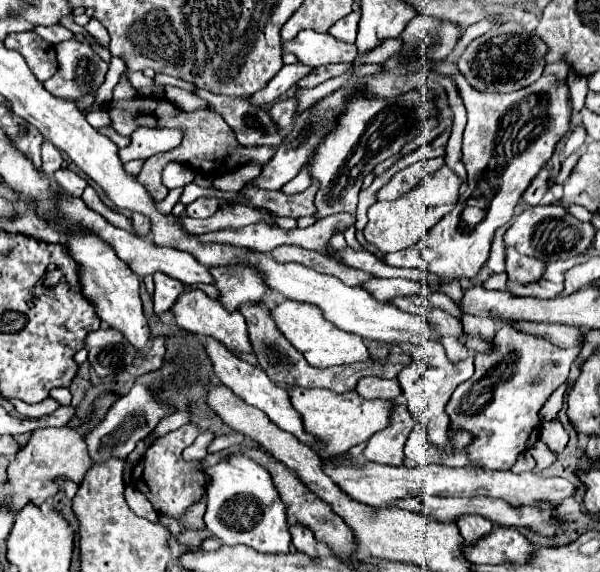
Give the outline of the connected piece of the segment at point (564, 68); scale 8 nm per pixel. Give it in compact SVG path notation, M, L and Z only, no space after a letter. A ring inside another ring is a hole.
M561 61L560 63L546 66L542 75L554 75L560 80L561 83L565 83L569 71L570 67L568 67L568 64L565 61Z

